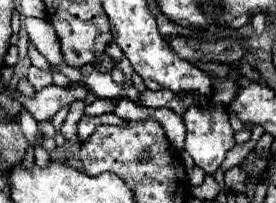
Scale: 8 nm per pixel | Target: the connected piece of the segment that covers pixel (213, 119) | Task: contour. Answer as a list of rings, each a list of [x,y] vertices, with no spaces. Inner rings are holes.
[[[223,104],[205,108],[191,106],[183,114],[183,122],[187,128],[185,150],[191,154],[195,164],[205,170],[205,174],[217,172],[225,154],[235,146],[233,128]]]

